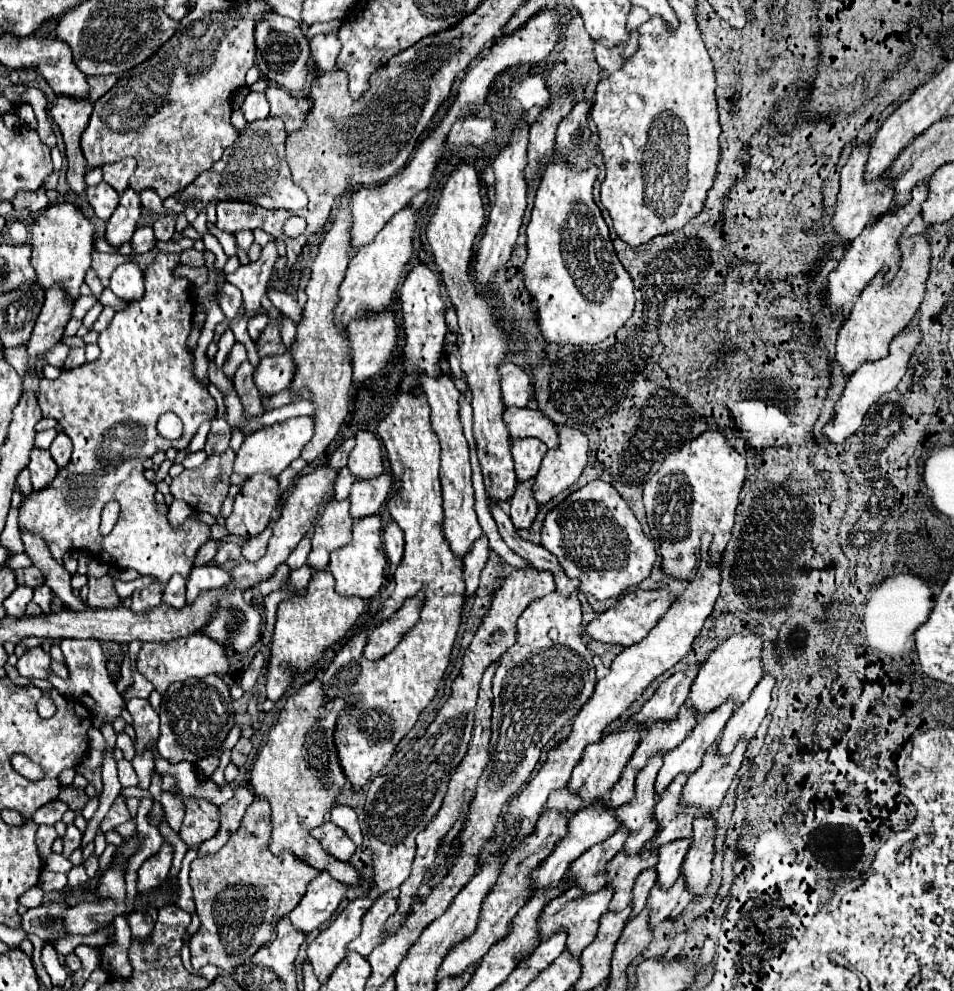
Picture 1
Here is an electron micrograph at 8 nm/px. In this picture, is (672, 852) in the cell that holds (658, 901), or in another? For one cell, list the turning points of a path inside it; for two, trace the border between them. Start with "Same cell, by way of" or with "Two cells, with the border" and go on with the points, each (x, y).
Two cells, with the border (657, 885), (659, 885), (660, 888), (663, 888), (664, 890), (670, 889), (675, 884), (675, 881), (681, 876)

